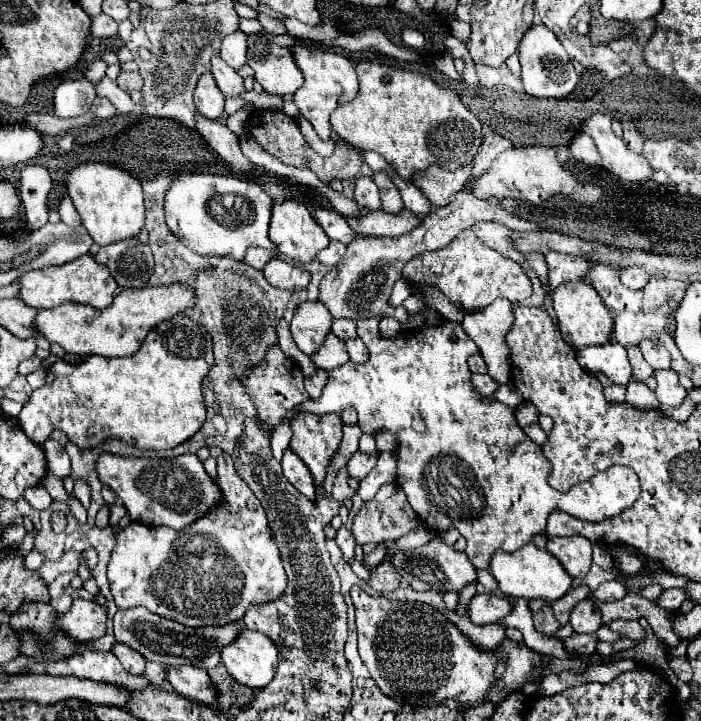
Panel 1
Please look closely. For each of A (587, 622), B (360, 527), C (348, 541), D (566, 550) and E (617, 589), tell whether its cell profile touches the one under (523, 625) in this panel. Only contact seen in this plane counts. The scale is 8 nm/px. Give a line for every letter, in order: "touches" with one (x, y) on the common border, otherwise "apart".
A: apart
B: apart
C: apart
D: apart
E: apart

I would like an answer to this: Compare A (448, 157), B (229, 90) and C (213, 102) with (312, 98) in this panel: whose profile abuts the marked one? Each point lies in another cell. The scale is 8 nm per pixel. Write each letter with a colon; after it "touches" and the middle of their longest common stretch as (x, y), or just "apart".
A: touches (347, 101)
B: apart
C: apart

